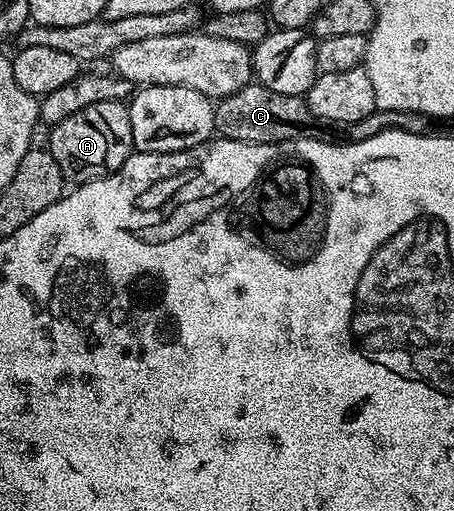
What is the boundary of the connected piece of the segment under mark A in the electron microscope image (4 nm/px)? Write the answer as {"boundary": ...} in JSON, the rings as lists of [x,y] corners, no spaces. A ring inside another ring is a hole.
{"boundary":[[[117,99],[88,105],[88,109],[80,109],[80,113],[72,113],[72,117],[64,117],[64,121],[53,124],[49,131],[48,149],[52,157],[56,157],[56,163],[67,180],[75,184],[102,179],[119,171],[124,161],[135,154],[130,109],[125,102]]]}

